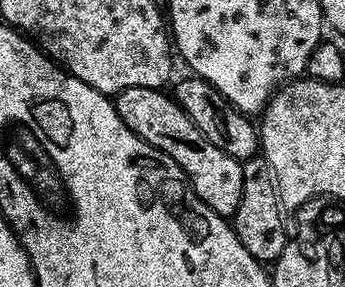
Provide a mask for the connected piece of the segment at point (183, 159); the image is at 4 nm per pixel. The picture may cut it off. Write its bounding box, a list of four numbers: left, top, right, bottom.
[113,86,243,217]

